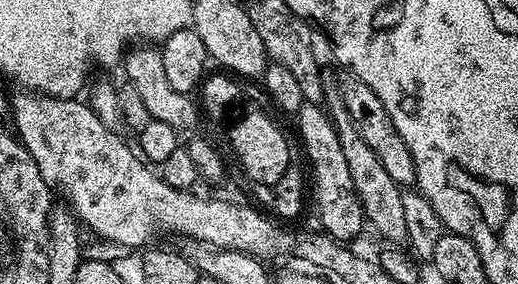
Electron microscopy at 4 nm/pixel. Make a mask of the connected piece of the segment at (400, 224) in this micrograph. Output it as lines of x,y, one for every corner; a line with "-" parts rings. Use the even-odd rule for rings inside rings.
328,70
321,73
323,84
324,106
329,118
338,132
339,143
342,144
342,152
345,153
346,162
349,165
350,176
353,177
354,188
359,202
362,204
365,221
390,244
402,244
407,241
406,219
403,214
403,191
397,183
387,175
386,168
378,161
370,146
358,133
358,128
353,122
353,117
346,109
345,100
342,98
339,81

